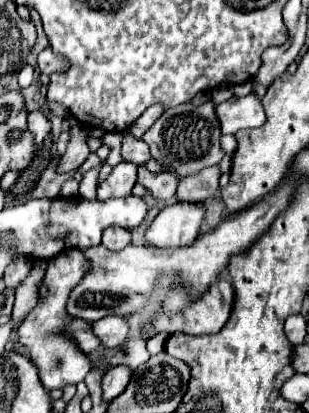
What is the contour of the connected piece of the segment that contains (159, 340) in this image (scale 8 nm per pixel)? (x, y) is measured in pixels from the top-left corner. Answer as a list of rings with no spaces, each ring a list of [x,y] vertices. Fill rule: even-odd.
[[[159,333],[159,335],[155,335],[153,339],[149,339],[149,341],[147,341],[147,347],[149,347],[151,355],[161,353],[161,351],[165,349],[165,341],[167,341],[167,337],[169,337],[169,333]]]

